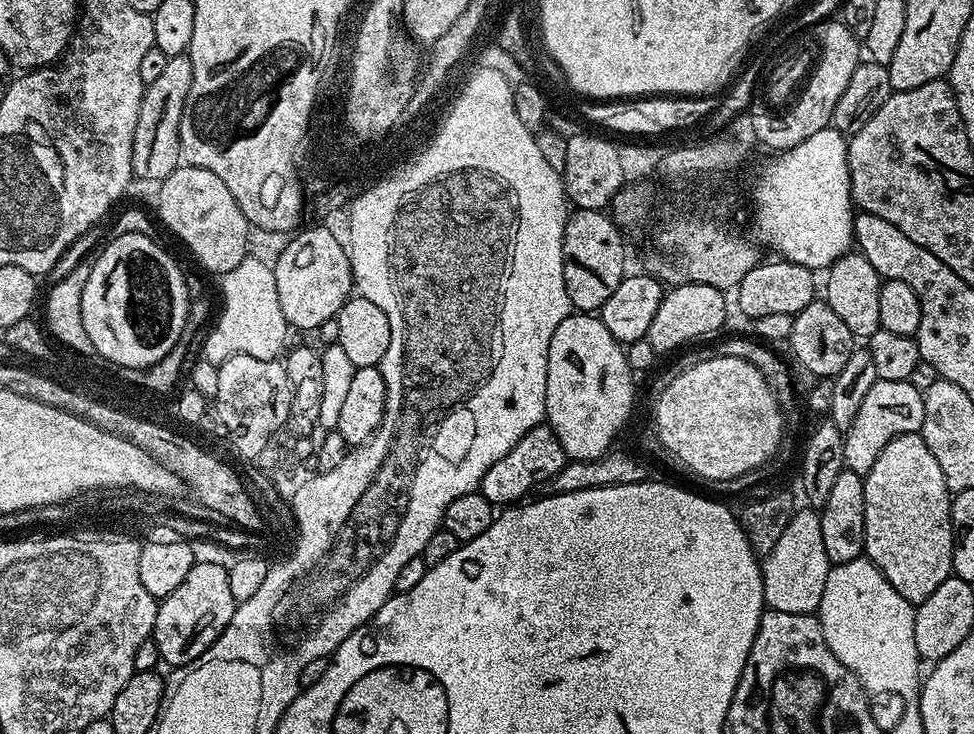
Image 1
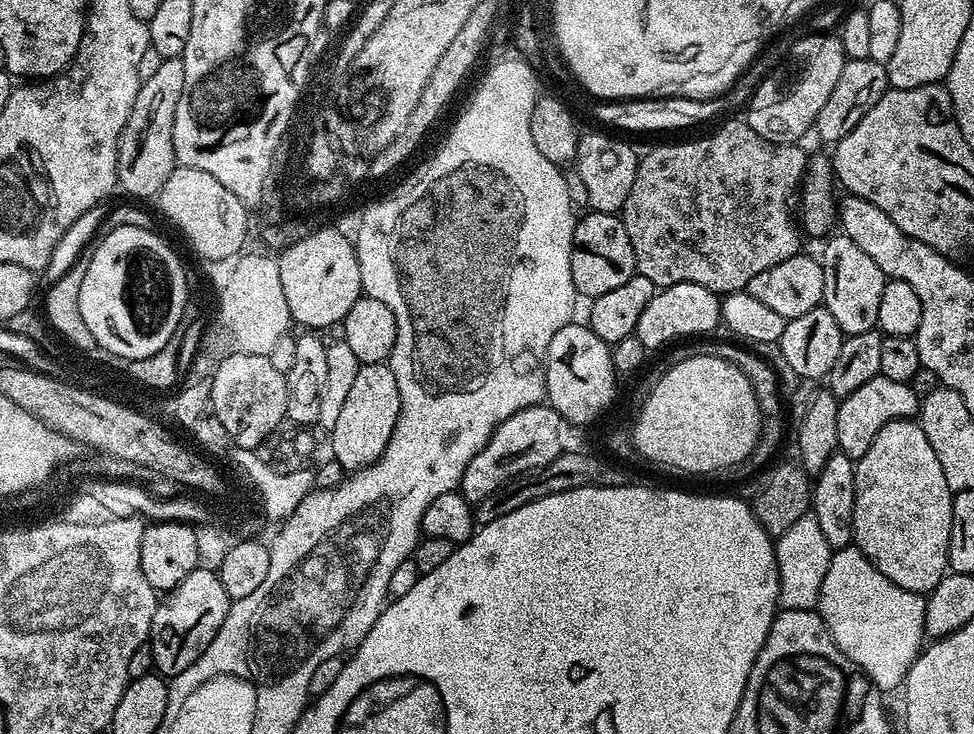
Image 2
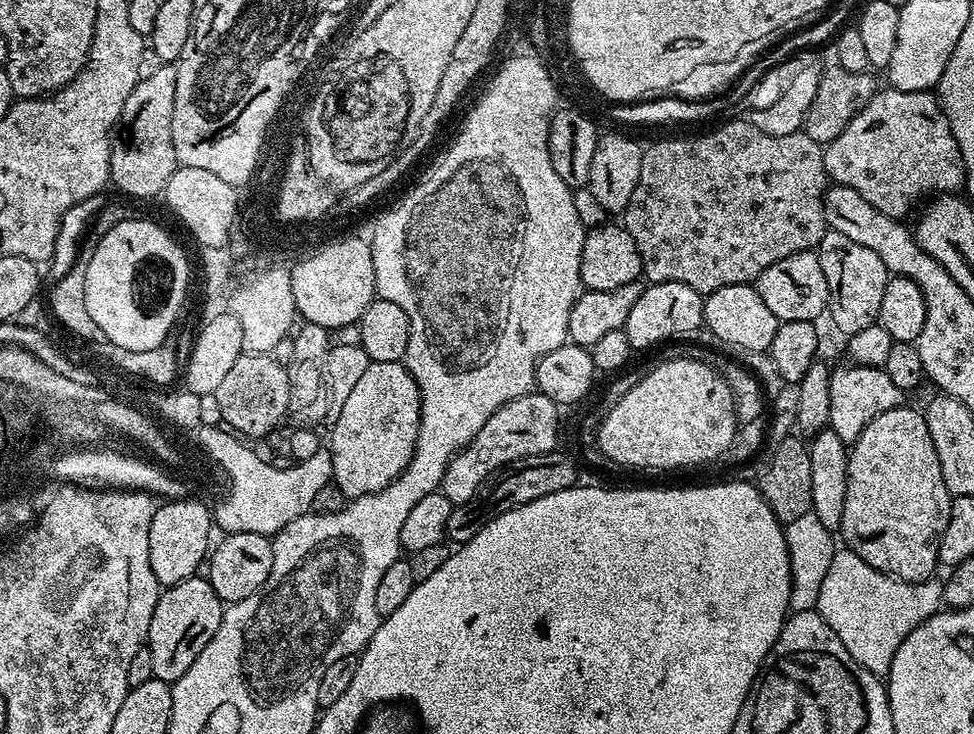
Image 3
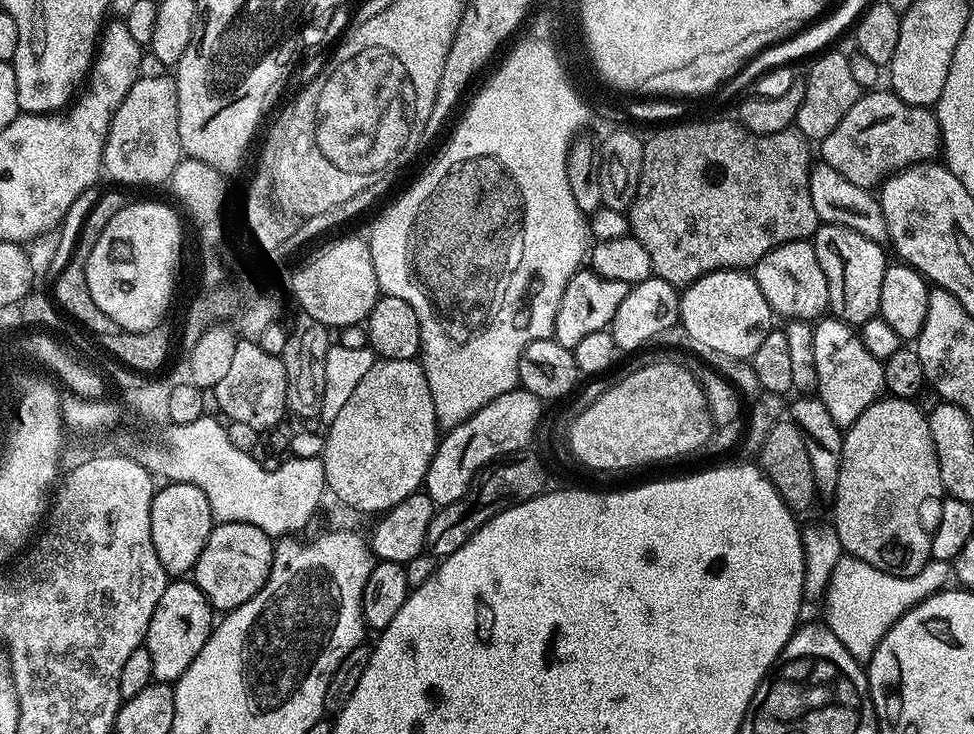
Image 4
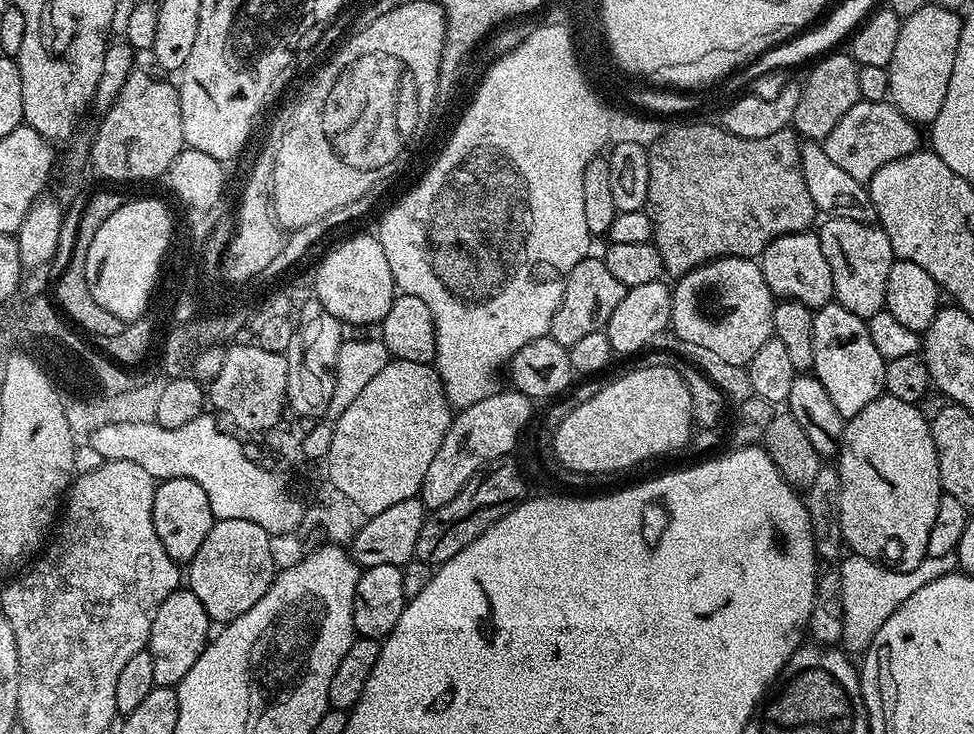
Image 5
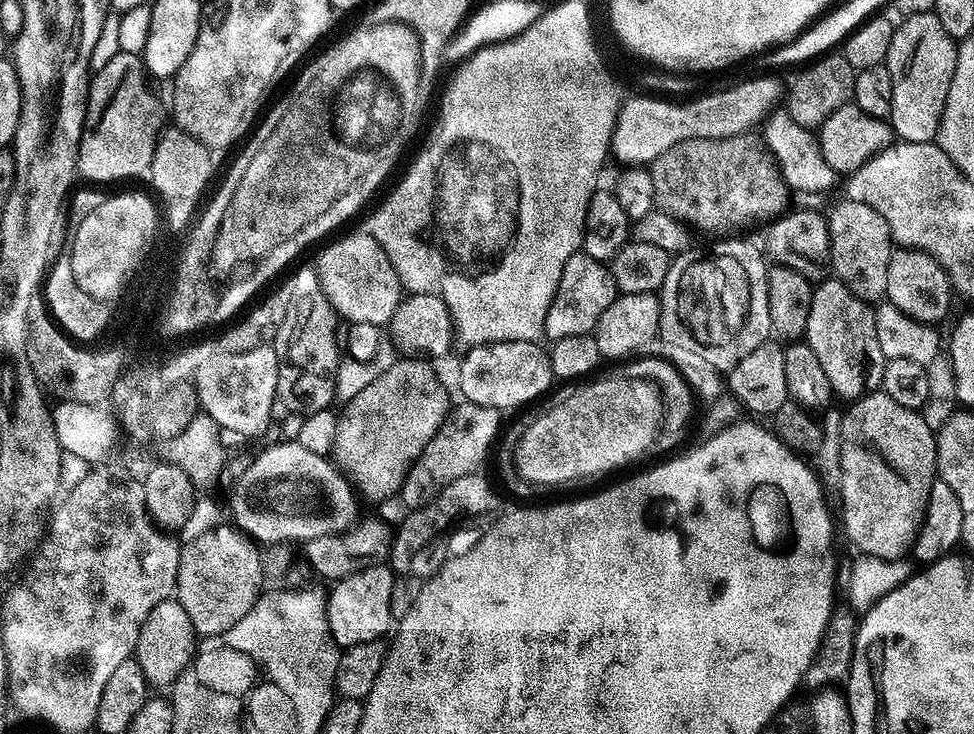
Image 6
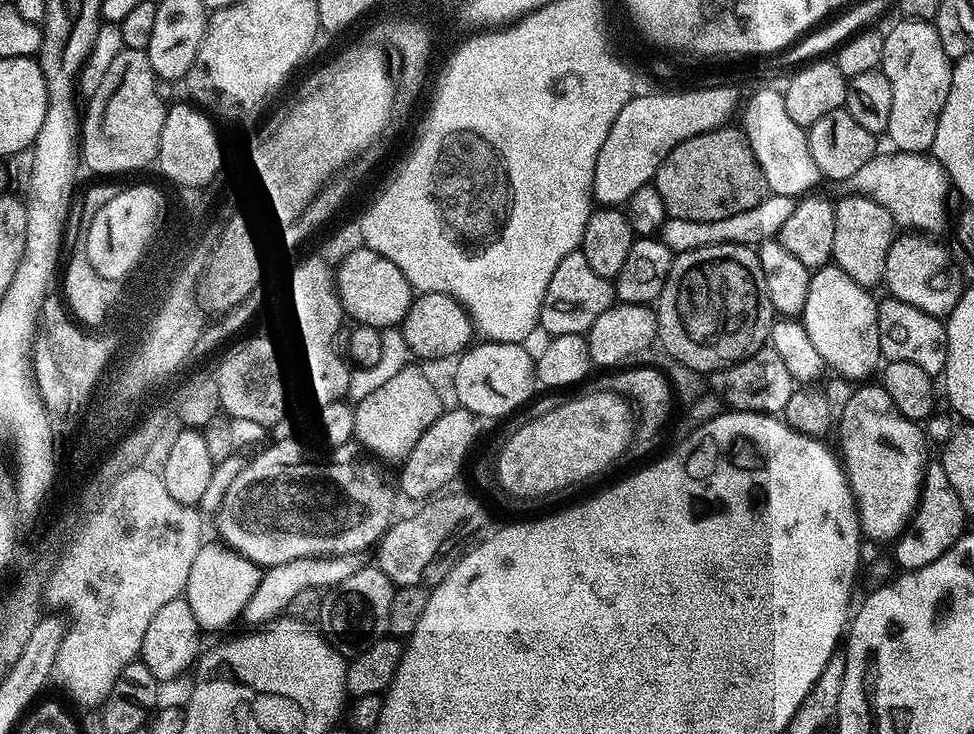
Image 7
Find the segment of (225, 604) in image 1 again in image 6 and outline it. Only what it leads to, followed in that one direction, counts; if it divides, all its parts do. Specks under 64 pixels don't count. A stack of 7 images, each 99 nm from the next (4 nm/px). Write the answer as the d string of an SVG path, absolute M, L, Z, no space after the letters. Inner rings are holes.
M169 598L158 602L150 612L144 629L140 631L140 638L136 643L134 659L139 662L144 670L149 685L153 689L171 689L179 676L188 671L196 658L198 651L198 635L190 614L186 612L180 601Z

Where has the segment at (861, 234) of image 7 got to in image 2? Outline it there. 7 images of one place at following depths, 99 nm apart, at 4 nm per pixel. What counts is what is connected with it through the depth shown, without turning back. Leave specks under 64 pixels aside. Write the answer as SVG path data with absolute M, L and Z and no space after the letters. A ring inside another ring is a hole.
M843 234L836 237L824 248L824 256L819 257L824 267L824 299L823 307L834 314L834 322L844 331L845 336L866 334L876 328L878 322L878 306L882 299L886 278L882 270L850 238Z

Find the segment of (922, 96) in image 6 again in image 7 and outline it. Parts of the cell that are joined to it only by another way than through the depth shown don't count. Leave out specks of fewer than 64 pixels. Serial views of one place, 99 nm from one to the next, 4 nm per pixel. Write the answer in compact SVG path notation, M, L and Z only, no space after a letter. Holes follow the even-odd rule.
M907 18L897 21L892 29L884 32L884 49L880 59L880 68L886 78L890 78L890 86L894 90L894 106L890 106L890 122L886 136L887 139L892 139L891 147L896 152L927 153L934 142L934 134L938 134L938 118L942 114L942 106L946 106L946 94L950 94L954 64L942 48L942 39L938 36L935 23Z

